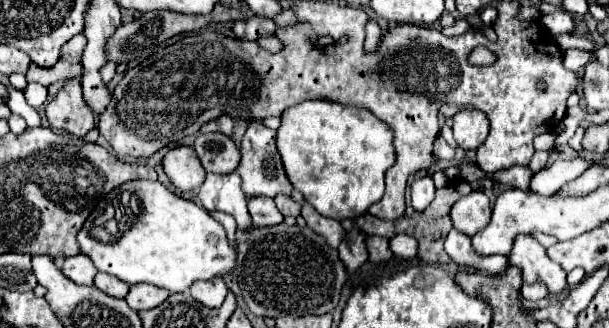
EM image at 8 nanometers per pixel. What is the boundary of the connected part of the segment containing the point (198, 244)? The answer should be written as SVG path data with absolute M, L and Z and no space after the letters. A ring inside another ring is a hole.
M131 180L111 192L103 210L95 210L79 230L79 246L99 272L113 274L127 284L153 284L169 292L185 292L195 280L213 280L231 274L235 250L227 244L225 228L205 208L179 198L157 180ZM127 226L131 234L127 234Z

